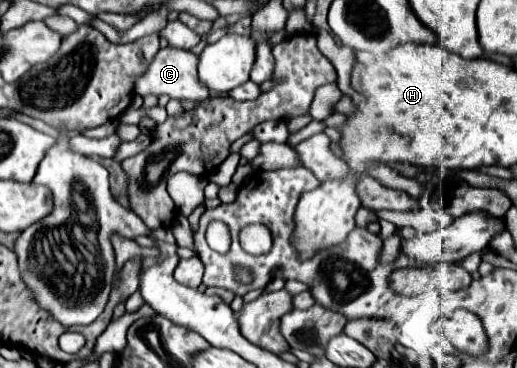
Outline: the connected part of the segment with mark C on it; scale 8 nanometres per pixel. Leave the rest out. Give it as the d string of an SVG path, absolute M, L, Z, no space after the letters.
M167 47L167 49L161 49L153 61L147 65L147 69L135 77L133 81L133 93L135 95L155 95L155 97L161 97L161 95L169 95L171 99L185 99L185 101L205 101L209 97L209 91L207 87L203 87L197 79L197 57L191 53L191 51L185 51L185 49L175 49L175 47Z

